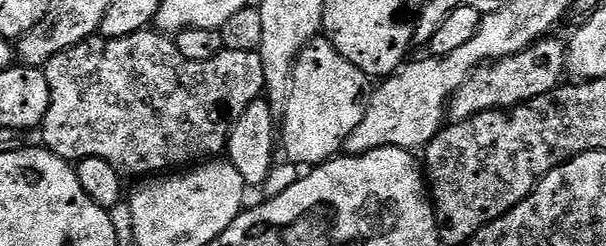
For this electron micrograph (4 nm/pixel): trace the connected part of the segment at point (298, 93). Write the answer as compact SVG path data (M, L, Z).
M323 38L316 39L299 54L293 77L295 83L289 96L289 108L281 120L281 150L287 153L289 161L300 162L303 168L314 168L331 161L344 149L347 137L354 132L357 124L361 124L370 105L373 84L367 74L345 60L335 46Z

